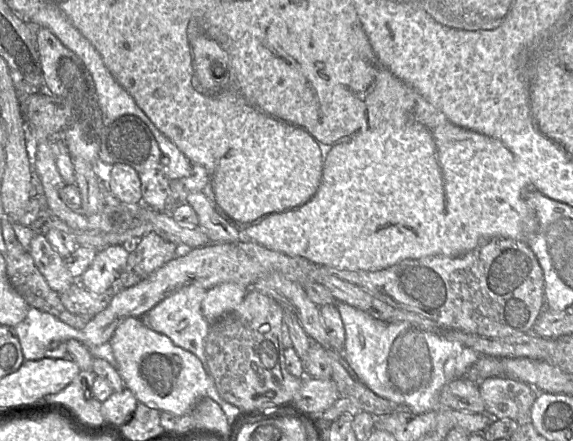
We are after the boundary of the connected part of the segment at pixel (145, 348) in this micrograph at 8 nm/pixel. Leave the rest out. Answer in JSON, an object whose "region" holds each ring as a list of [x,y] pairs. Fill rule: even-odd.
{"region":[[[140,317],[125,318],[115,329],[109,343],[124,386],[132,391],[139,403],[180,417],[189,414],[201,399],[207,397],[210,375],[204,370],[202,362],[193,353],[175,345],[167,336],[152,330]]]}

